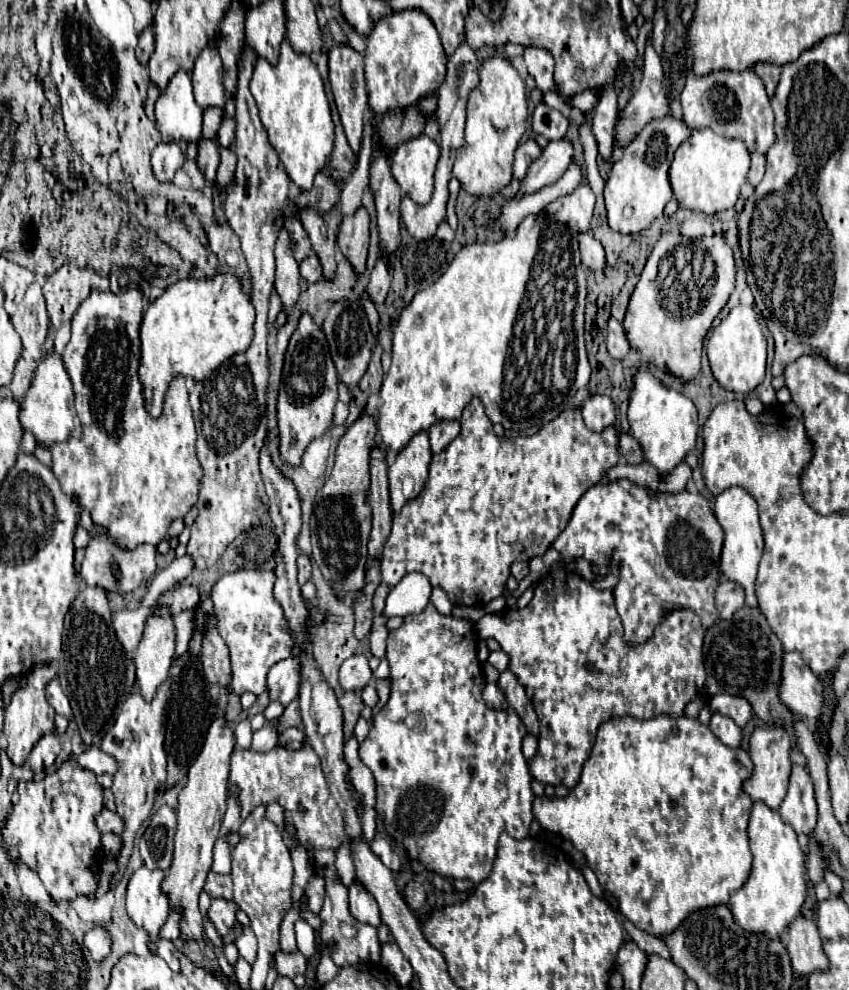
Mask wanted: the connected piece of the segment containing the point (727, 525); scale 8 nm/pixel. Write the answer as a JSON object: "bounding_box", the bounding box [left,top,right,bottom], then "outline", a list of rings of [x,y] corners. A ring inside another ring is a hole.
{"bounding_box":[714,487,764,605],"outline":[[[730,487],[716,497],[714,515],[724,531],[724,545],[722,545],[722,553],[720,553],[720,571],[724,577],[728,577],[730,581],[738,583],[744,589],[748,605],[758,605],[756,595],[754,595],[754,581],[756,581],[758,563],[760,563],[762,549],[764,549],[762,529],[760,529],[760,521],[758,521],[758,505],[756,505],[754,497],[748,491],[744,491],[742,487]]]}

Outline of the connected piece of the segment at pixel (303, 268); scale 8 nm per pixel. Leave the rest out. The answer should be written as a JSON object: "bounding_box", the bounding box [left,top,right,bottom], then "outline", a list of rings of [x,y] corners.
{"bounding_box":[300,255,322,283],"outline":[[[310,255],[308,259],[304,259],[300,263],[300,275],[308,281],[308,283],[316,283],[316,281],[322,281],[322,267],[320,267],[320,261],[316,255]]]}

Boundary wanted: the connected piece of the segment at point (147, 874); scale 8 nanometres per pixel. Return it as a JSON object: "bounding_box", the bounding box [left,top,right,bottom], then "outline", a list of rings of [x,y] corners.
{"bounding_box":[126,867,170,937],"outline":[[[140,867],[132,873],[126,893],[128,917],[152,937],[158,937],[160,927],[168,919],[170,903],[168,895],[162,891],[164,871]]]}

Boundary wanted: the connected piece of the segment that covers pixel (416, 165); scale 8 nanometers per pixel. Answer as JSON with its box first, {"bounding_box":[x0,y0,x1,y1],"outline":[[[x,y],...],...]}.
{"bounding_box":[390,135,440,205],"outline":[[[426,135],[398,145],[396,153],[390,157],[396,183],[416,205],[426,205],[432,197],[438,159],[440,147]]]}

